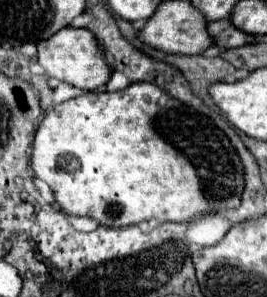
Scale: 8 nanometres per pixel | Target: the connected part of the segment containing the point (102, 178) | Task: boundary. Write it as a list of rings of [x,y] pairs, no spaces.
[[[132,83],[124,91],[116,93],[84,93],[80,97],[74,97],[70,101],[64,101],[60,105],[52,105],[48,111],[44,111],[44,119],[34,135],[34,143],[30,147],[30,167],[34,171],[36,179],[42,179],[50,185],[54,193],[54,203],[60,211],[66,215],[76,215],[76,217],[90,217],[98,221],[102,227],[126,227],[126,225],[136,225],[148,219],[156,221],[170,221],[170,223],[186,223],[196,215],[206,215],[206,213],[224,213],[228,209],[234,209],[240,205],[240,195],[244,189],[244,169],[242,163],[232,149],[228,137],[204,115],[198,117],[198,113],[180,101],[172,99],[168,93],[164,93],[160,87],[154,83]]]

